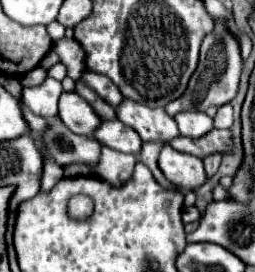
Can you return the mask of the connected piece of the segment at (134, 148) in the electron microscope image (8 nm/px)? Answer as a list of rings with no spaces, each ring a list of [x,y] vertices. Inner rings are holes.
[[[118,119],[100,123],[98,131],[94,131],[94,139],[98,139],[100,145],[106,145],[120,153],[138,153],[142,147],[142,139],[138,137],[138,133]]]

